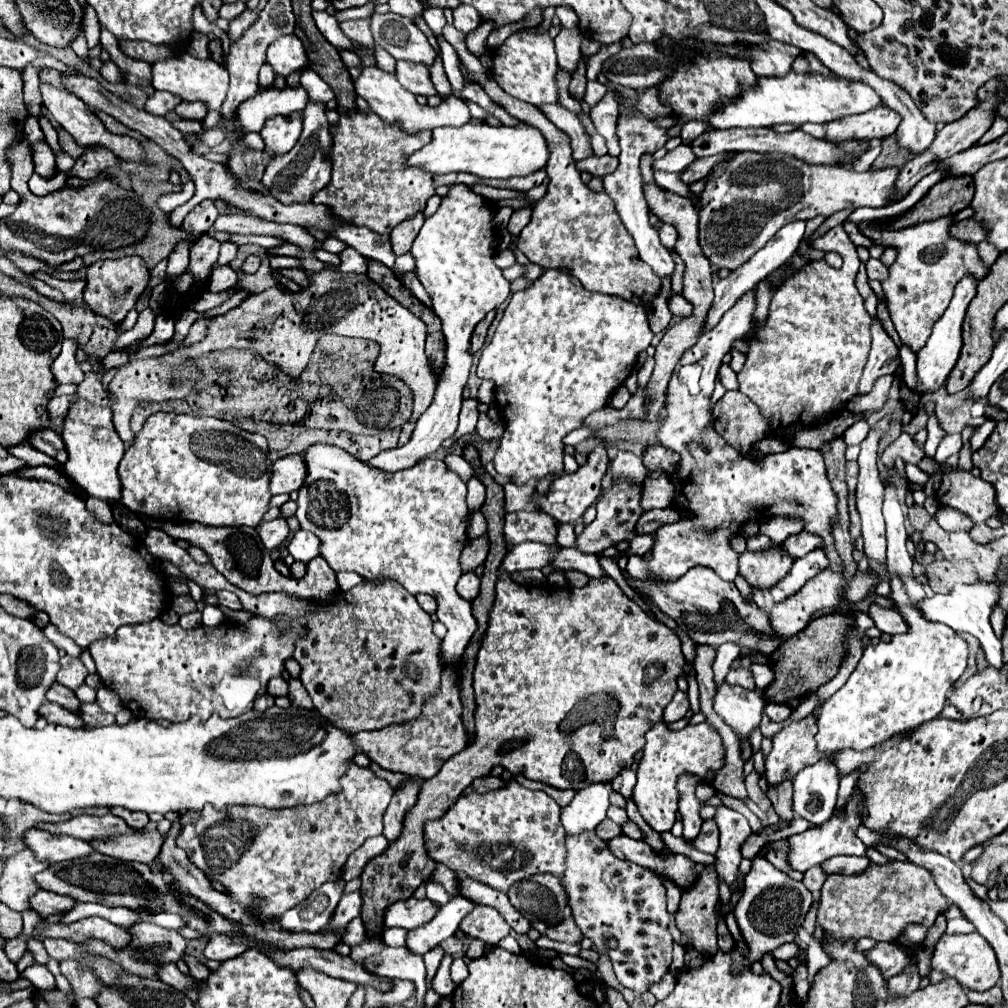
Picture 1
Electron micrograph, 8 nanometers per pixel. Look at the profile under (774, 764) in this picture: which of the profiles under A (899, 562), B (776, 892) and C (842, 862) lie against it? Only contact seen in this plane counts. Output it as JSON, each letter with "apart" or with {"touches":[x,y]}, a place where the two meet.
{"A":{"touches":[815,735]},"B":"apart","C":"apart"}

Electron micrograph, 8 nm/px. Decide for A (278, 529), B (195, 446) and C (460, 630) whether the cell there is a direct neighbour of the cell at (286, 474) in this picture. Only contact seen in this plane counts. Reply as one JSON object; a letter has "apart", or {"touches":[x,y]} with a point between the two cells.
{"A":"apart","B":{"touches":[270,478]},"C":{"touches":[307,472]}}

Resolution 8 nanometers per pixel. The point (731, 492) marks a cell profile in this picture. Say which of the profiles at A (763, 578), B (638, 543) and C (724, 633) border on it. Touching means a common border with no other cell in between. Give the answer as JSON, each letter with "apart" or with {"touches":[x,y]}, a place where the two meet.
{"A":{"touches":[738,563]},"B":{"touches":[653,542]},"C":{"touches":[683,575]}}

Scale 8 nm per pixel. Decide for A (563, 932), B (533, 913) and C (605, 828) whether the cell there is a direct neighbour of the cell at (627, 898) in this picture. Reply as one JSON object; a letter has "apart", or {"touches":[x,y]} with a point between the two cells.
{"A":{"touches":[578,927]},"B":{"touches":[566,893]},"C":{"touches":[599,837]}}

